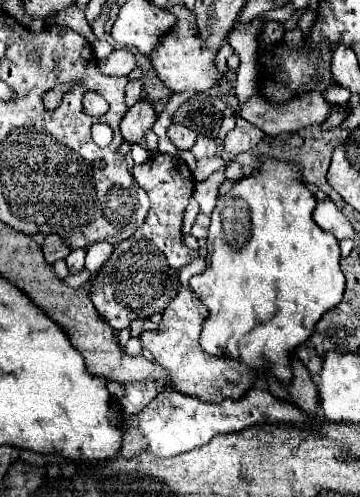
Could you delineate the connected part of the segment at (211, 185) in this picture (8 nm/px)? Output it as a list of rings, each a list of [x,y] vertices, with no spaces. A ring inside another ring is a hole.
[[[221,169],[221,171],[213,173],[209,179],[205,179],[203,183],[195,185],[195,199],[197,199],[199,207],[201,207],[201,213],[209,215],[213,211],[215,201],[217,201],[217,187],[221,185],[223,179],[225,177],[223,177],[223,169]]]

